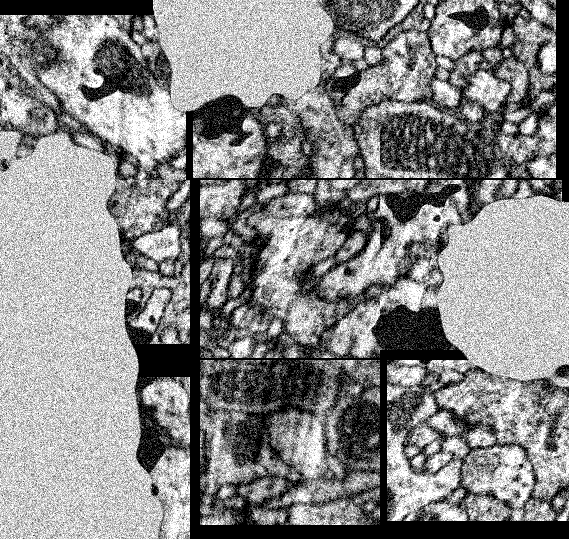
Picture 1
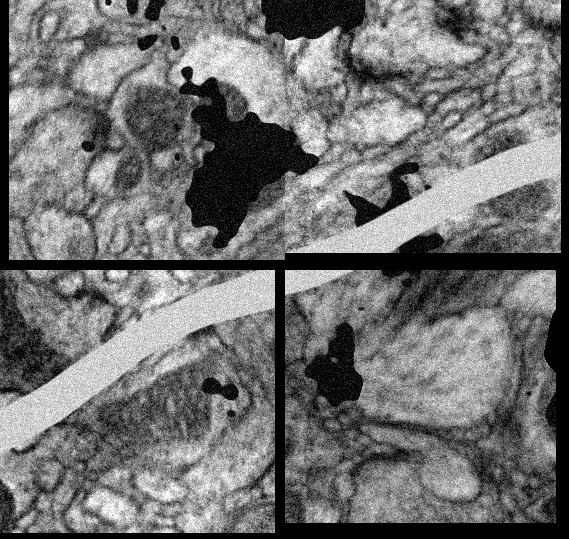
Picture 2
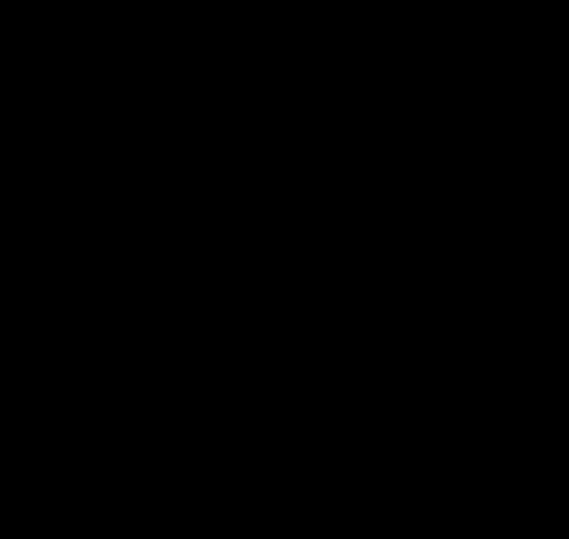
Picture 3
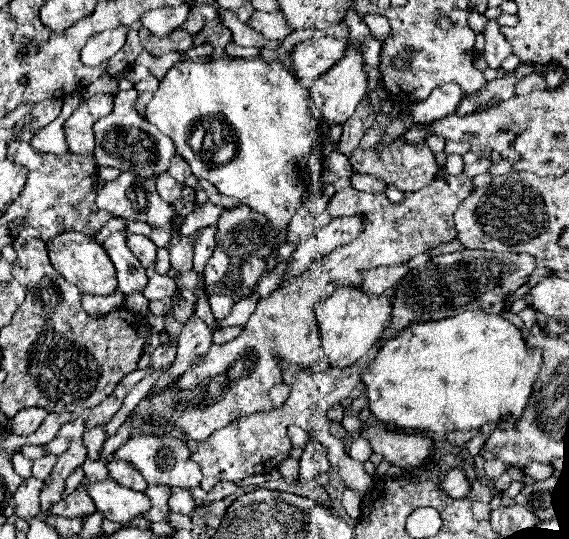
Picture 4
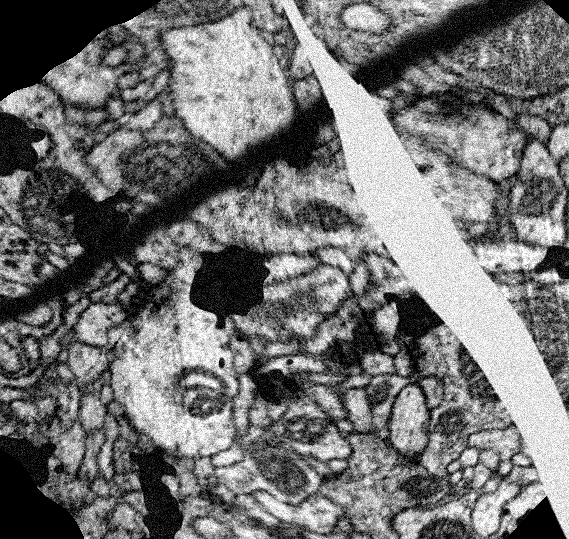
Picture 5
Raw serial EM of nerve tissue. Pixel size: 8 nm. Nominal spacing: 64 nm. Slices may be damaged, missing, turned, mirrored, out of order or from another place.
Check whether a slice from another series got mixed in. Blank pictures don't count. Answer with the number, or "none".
none

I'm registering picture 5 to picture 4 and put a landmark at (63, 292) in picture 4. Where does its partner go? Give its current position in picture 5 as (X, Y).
(441, 417)

